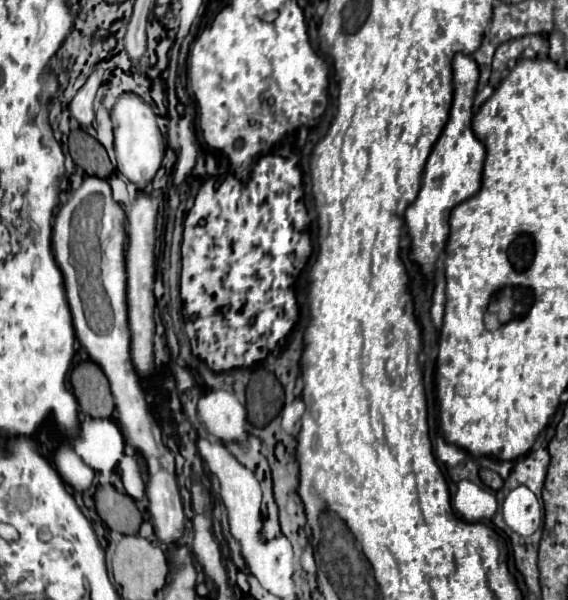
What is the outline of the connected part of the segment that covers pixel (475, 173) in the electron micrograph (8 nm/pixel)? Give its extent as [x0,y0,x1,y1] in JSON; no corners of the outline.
[405,53,485,273]

